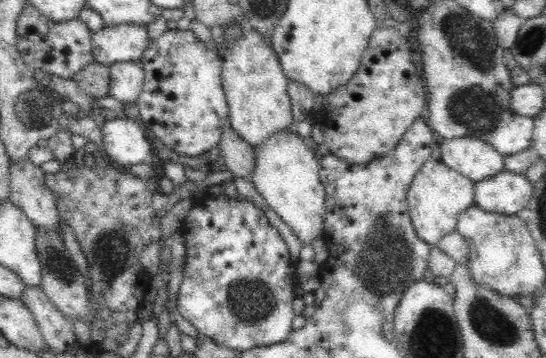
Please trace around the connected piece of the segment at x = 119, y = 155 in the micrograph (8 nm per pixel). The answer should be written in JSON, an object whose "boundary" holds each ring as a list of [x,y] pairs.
{"boundary":[[[108,117],[100,126],[102,130],[103,146],[113,165],[134,166],[145,162],[145,158],[153,150],[147,139],[146,128],[140,122],[130,117]]]}

